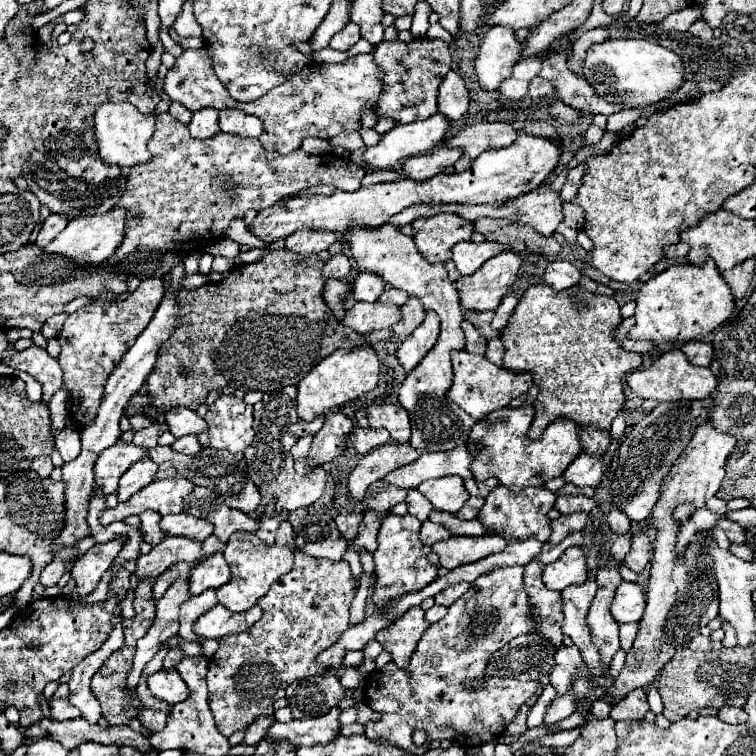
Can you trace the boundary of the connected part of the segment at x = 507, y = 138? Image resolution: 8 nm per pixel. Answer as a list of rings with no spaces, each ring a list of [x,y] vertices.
[[[479,122],[473,124],[461,132],[457,132],[453,138],[449,138],[449,146],[463,148],[461,160],[455,162],[455,170],[461,172],[471,166],[471,162],[485,150],[491,148],[503,148],[513,144],[517,138],[517,132],[513,126],[503,122]]]

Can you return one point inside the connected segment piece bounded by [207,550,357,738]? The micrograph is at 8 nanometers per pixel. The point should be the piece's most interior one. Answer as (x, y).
(307, 609)

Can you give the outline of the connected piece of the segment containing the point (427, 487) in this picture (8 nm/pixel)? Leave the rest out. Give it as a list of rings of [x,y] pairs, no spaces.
[[[443,476],[437,480],[425,480],[417,488],[431,504],[435,510],[443,512],[459,512],[463,502],[469,498],[469,492],[463,486],[463,478],[459,476]]]

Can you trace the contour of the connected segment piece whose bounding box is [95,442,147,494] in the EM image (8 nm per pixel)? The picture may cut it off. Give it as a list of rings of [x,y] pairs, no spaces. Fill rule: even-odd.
[[[117,442],[107,448],[95,462],[95,482],[105,494],[111,494],[119,486],[119,478],[131,464],[147,456],[147,448],[139,448],[133,442]]]

